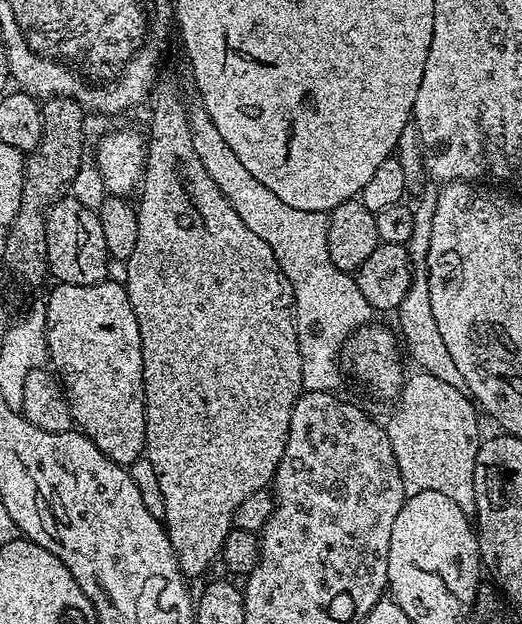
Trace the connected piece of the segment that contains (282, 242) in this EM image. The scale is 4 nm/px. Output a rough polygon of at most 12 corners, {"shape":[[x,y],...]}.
{"shape":[[214,121],[198,150],[292,286],[304,391],[335,392],[344,343],[373,322],[330,261],[327,214],[242,169]]}

